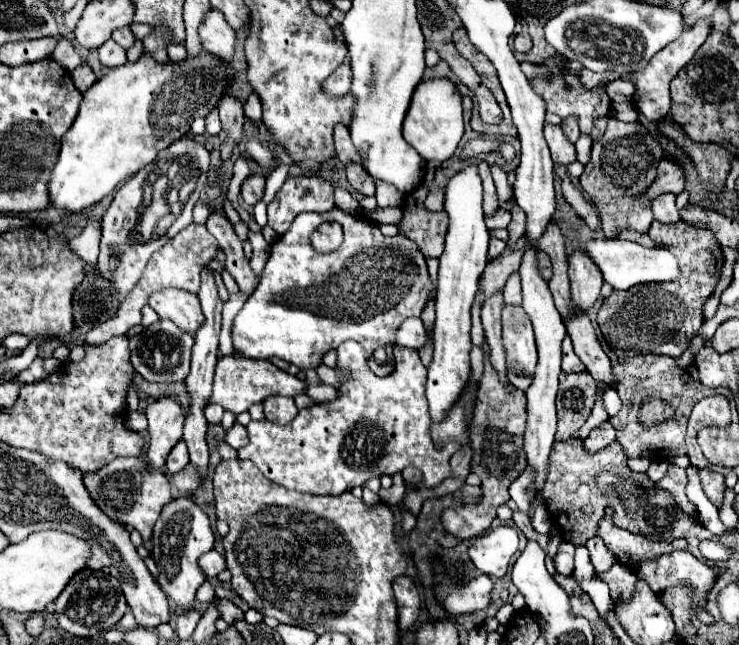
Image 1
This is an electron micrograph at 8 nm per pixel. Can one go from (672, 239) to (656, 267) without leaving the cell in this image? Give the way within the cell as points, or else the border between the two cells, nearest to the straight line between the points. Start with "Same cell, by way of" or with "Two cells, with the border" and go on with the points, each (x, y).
Two cells, with the border (614, 290), (627, 290), (640, 284), (676, 281), (680, 277), (678, 259), (666, 247), (658, 246)

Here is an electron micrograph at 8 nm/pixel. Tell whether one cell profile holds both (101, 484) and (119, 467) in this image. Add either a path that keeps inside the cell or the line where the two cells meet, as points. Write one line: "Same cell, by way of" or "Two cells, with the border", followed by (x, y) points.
Same cell, by way of (110, 470)

